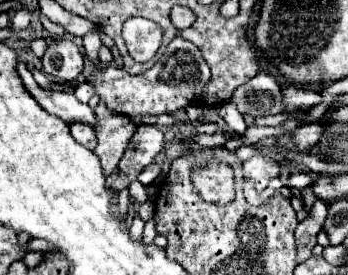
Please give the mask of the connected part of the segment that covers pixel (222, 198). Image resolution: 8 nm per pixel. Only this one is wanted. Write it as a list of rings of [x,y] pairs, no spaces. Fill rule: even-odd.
[[[211,160],[205,165],[194,165],[192,176],[194,191],[208,203],[226,205],[235,197],[234,171],[228,163]]]

